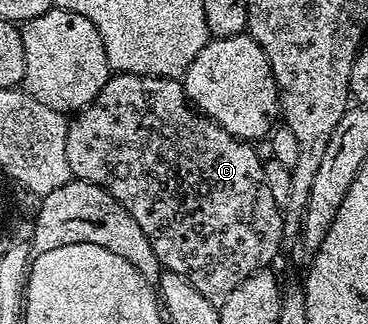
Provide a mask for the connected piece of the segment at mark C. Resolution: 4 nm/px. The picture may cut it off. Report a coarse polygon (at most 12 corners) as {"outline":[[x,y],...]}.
{"outline":[[170,76],[68,123],[168,272],[216,306],[283,247],[264,161]]}

